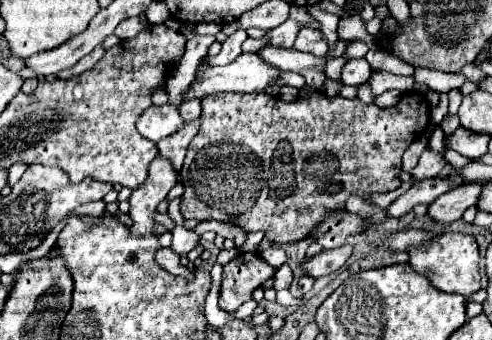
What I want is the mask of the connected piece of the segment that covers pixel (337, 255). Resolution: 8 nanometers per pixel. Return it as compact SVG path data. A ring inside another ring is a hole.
M346 243L342 245L340 249L334 249L334 251L322 251L320 255L314 255L310 259L304 261L304 269L308 271L308 275L312 277L324 277L324 275L330 275L330 273L336 273L352 255L352 245Z

